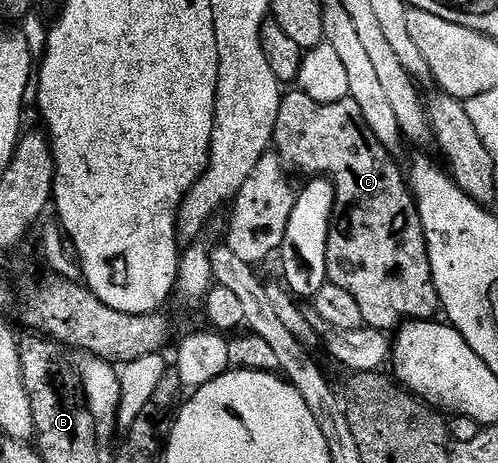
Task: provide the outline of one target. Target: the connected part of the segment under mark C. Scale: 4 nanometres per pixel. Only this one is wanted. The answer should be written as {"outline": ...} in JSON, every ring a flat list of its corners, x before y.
{"outline":[[299,88,294,89,294,94,286,93,281,99,279,116,277,117,275,132,273,133,273,146,276,153,280,154,281,160,286,167,293,169,294,166,295,169,302,170,305,176,324,176,330,179,333,185,337,187,337,195,333,205,335,221,329,227,329,239,327,240,328,281,339,284,339,288,347,288,347,292,351,292,351,296,355,296,356,302,359,303,359,309,363,311,365,325,376,330,389,332,410,320,432,319,436,315,433,313,438,313,441,310,441,301,431,276,431,264,427,256,425,233,423,232,421,217,417,211,417,204,413,201,413,191,409,188,409,183,402,167,401,170,397,167,398,159,394,155,389,154,387,148,383,148,383,144,379,144,379,140,375,140,375,132,371,132,367,120,363,118,363,112,359,109,359,104,355,104,355,100,351,97,339,100,335,104,319,104,319,100,311,100,311,96,307,96]]}

